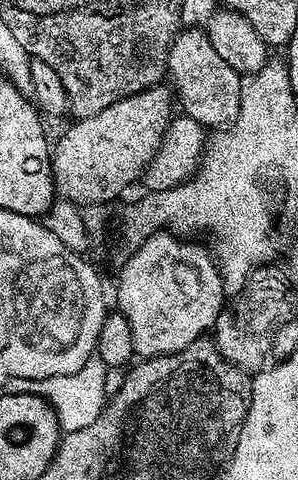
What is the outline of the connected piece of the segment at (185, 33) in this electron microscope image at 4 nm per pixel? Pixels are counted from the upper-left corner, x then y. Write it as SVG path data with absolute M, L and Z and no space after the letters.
M183 29L172 39L167 48L166 78L177 96L182 114L197 121L204 129L223 129L234 124L239 116L239 106L243 96L243 79L221 57L209 41L209 37L199 29Z

